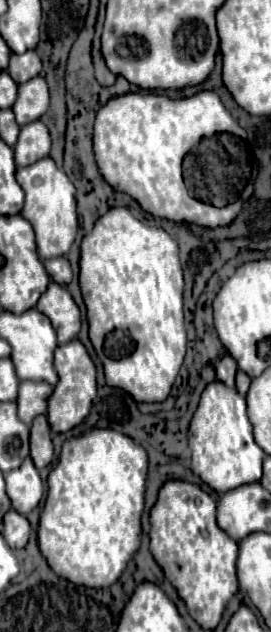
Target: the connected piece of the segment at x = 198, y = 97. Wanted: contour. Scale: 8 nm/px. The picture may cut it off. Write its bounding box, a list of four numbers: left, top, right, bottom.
[93,92,247,228]

